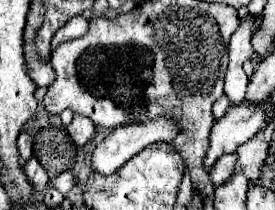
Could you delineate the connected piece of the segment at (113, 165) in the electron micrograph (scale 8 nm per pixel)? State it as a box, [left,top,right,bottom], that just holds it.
[92,118,178,176]

